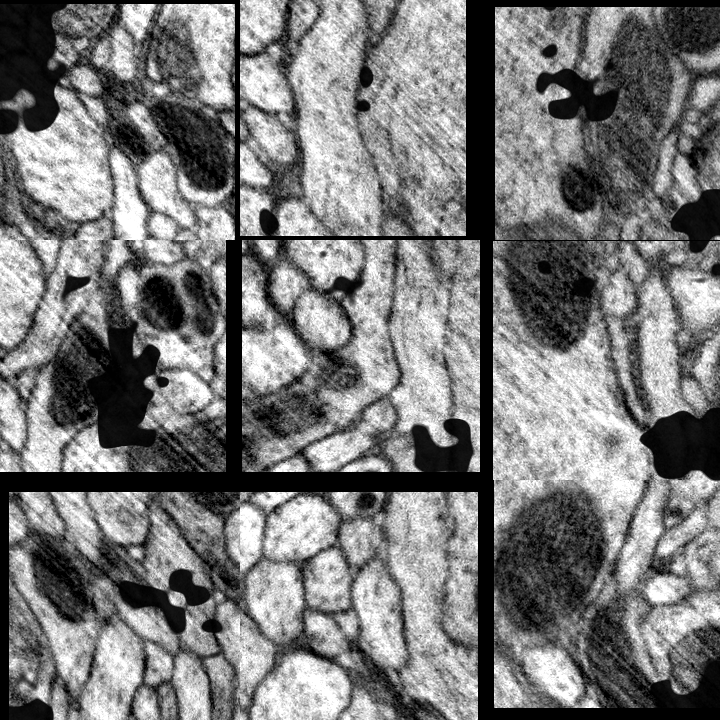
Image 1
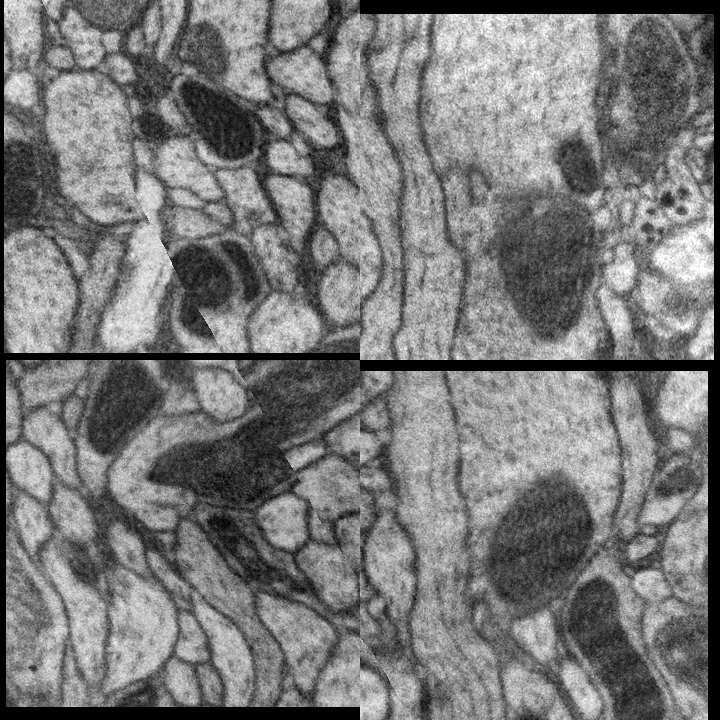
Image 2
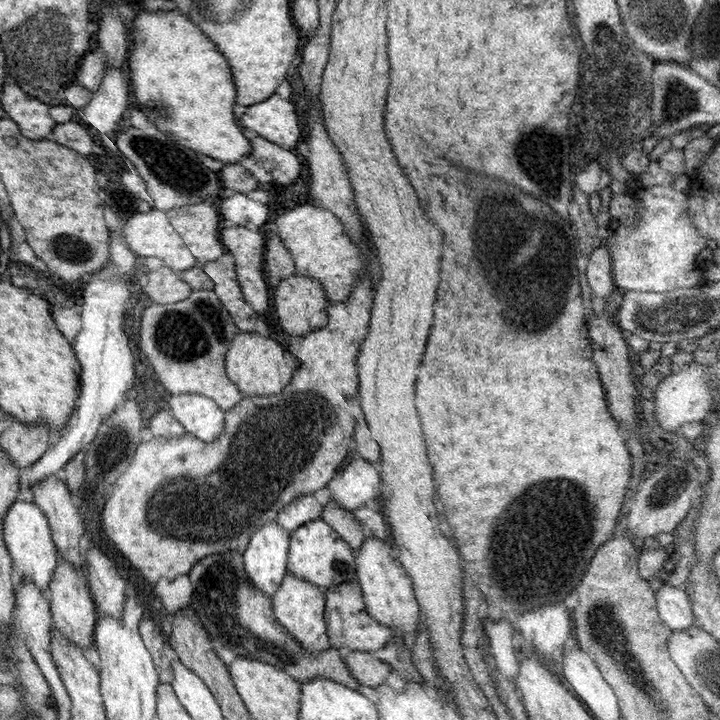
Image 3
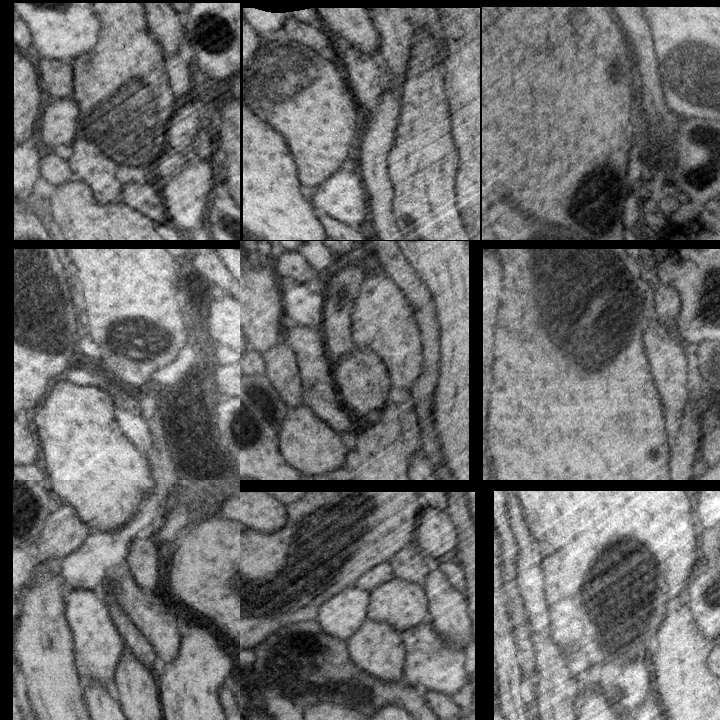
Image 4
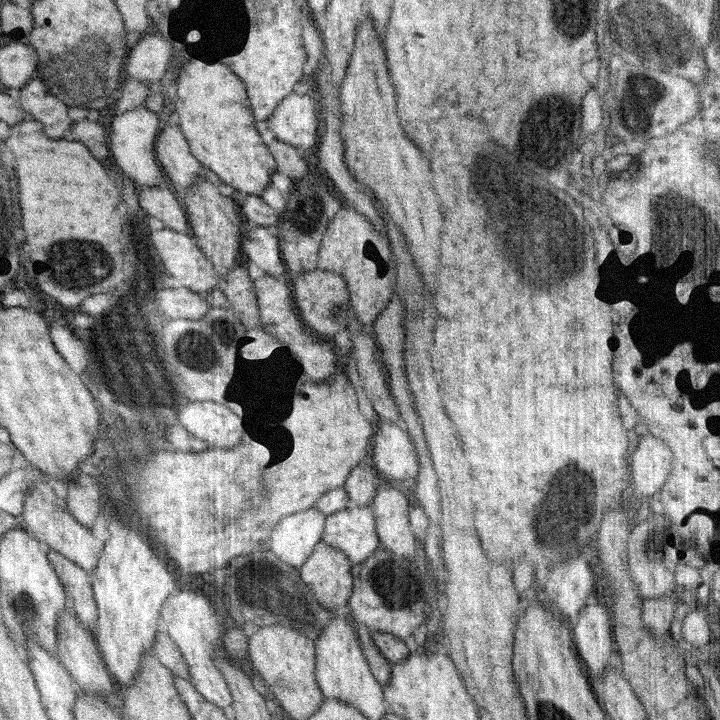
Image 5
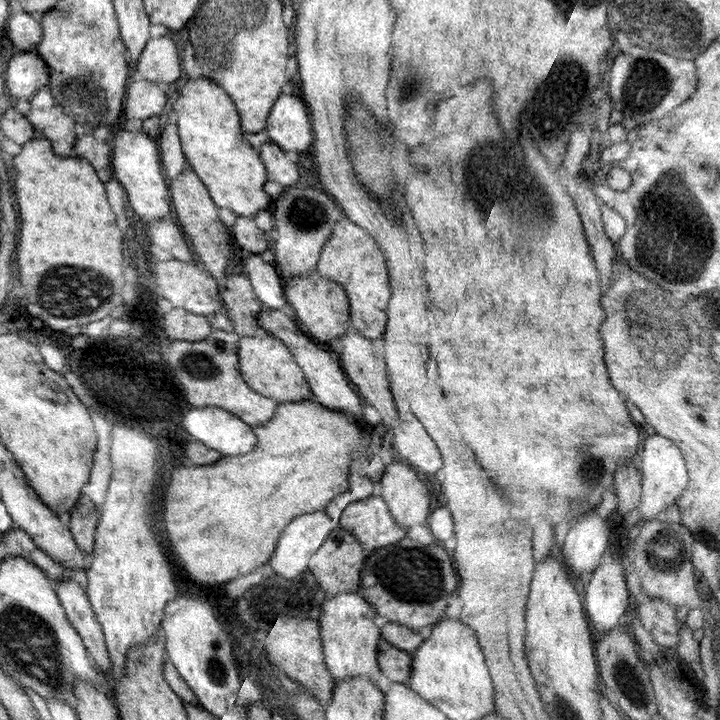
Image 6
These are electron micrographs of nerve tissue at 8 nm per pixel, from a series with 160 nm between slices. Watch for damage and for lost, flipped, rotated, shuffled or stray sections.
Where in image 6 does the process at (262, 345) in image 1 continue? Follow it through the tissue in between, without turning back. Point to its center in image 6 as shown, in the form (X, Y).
(268, 366)

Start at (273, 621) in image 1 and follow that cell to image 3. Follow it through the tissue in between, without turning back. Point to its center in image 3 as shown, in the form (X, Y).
(300, 608)

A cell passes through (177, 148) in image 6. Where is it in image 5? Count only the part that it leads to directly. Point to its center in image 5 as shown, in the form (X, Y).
(172, 151)

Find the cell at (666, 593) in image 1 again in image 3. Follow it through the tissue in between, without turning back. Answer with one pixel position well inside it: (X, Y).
(676, 611)

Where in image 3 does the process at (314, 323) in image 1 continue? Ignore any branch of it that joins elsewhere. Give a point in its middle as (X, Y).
(299, 302)

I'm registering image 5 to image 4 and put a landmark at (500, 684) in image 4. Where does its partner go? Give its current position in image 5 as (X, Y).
(427, 627)

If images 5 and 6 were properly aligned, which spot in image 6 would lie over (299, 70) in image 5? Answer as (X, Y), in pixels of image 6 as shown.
(281, 75)

